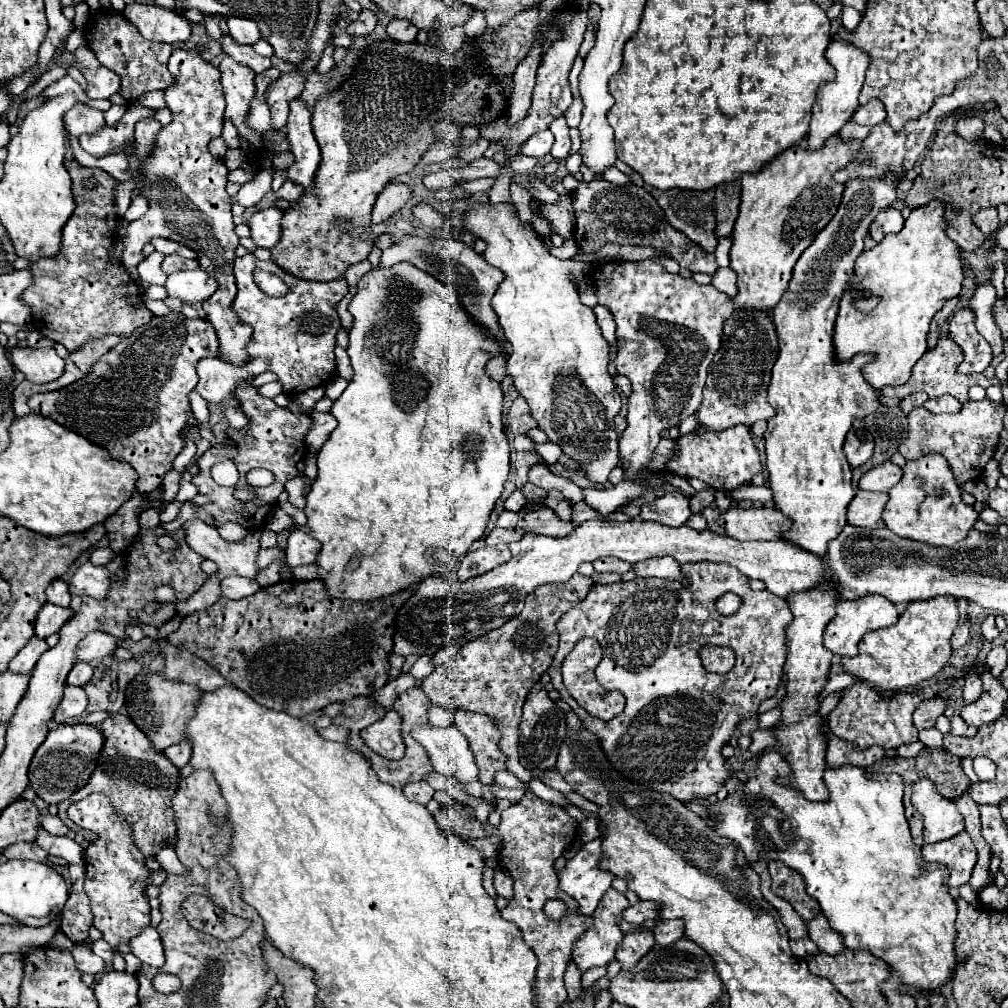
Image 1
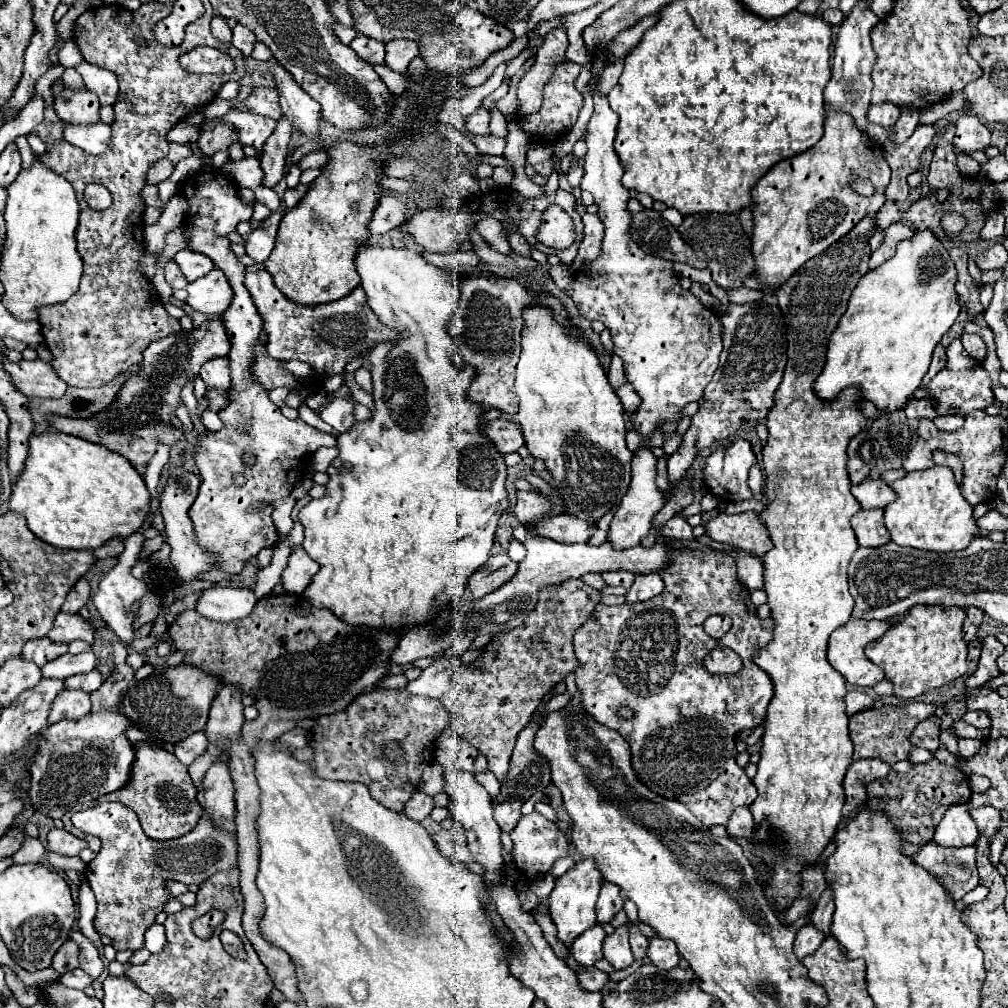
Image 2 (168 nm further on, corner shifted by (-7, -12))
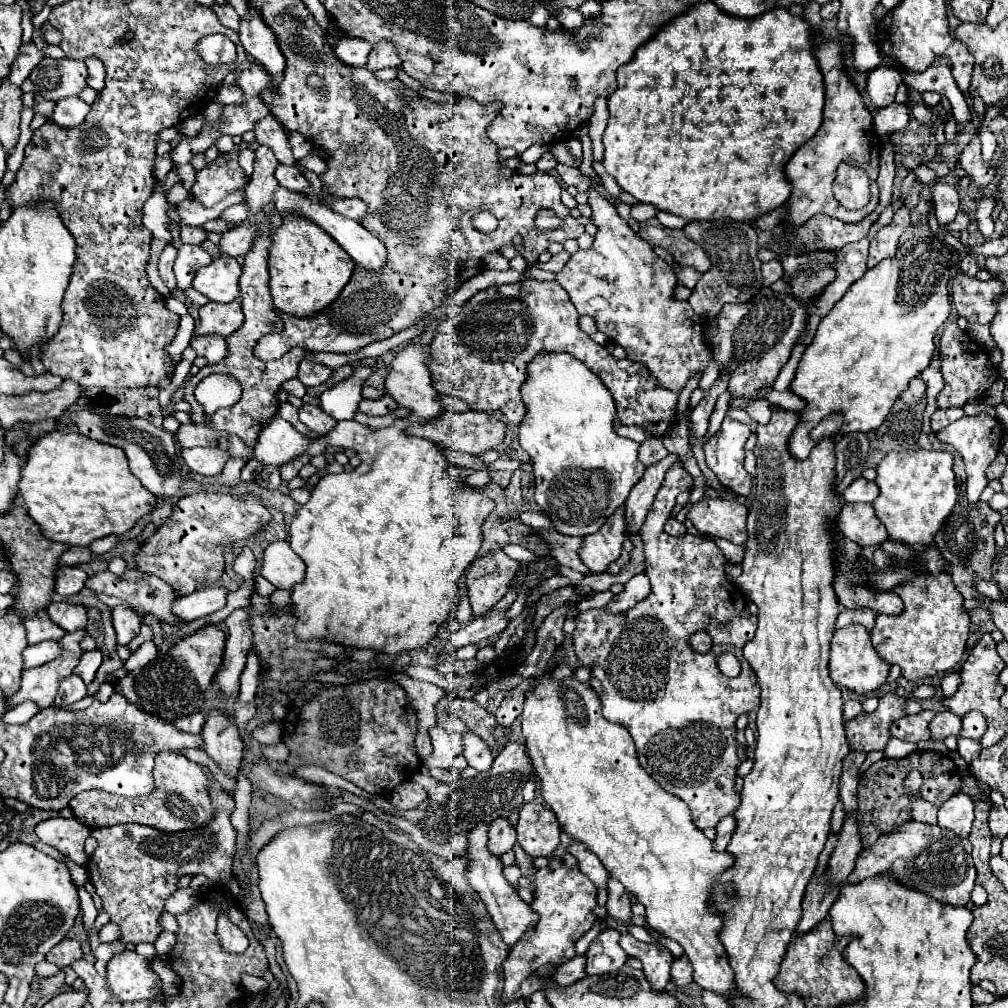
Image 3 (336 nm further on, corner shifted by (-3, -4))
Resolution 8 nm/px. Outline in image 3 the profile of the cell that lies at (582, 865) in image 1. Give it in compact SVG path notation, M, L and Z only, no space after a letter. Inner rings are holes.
M571 854L553 856L547 868L541 868L535 874L535 900L533 910L539 914L539 922L527 940L515 944L509 950L509 958L503 964L503 996L505 1000L525 998L537 990L541 990L541 982L533 976L541 966L555 964L561 966L563 962L575 956L575 942L595 924L597 916L593 908L597 906L597 888L587 880L581 872L579 862L573 860Z

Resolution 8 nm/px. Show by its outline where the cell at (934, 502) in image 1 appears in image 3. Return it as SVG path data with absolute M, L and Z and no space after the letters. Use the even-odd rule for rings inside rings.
M899 450L889 452L877 466L877 486L881 490L873 508L885 524L889 538L905 544L929 546L935 534L943 528L945 520L957 504L957 486L953 472L955 456L937 450Z

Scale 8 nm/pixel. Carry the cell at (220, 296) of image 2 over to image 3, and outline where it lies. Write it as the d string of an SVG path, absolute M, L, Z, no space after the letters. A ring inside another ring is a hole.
M217 258L213 260L209 266L197 270L195 278L193 278L193 288L197 292L201 292L205 298L209 298L211 302L231 302L239 296L239 280L241 276L241 264L235 260L235 258Z

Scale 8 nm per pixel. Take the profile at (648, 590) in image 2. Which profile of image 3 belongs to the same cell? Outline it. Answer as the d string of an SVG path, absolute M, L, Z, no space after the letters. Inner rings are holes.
M645 572L633 576L627 584L625 590L617 596L613 596L613 600L607 604L607 608L611 612L625 612L627 608L635 606L637 602L641 602L643 598L647 598L651 592L651 584L649 584L649 576Z

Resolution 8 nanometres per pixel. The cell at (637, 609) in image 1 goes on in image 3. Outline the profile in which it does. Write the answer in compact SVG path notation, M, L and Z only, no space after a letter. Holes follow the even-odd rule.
M679 462L673 466L661 484L645 524L641 526L647 558L645 574L651 580L651 594L627 612L613 614L609 608L591 608L581 612L575 618L577 628L573 632L573 648L579 664L591 668L589 686L601 700L603 716L609 722L621 724L629 730L637 746L641 768L655 782L659 782L663 790L681 798L689 806L695 826L705 830L709 826L717 826L723 816L733 814L741 802L735 792L735 774L737 766L741 764L741 746L735 740L735 722L741 714L759 708L757 676L743 658L741 648L755 636L757 616L749 614L743 592L727 580L727 558L713 540L695 534L677 538L665 534L663 526L671 518L677 496L685 490L691 490L691 486L693 480L683 464ZM703 628L707 628L707 634L713 640L711 650L705 654L693 650L689 644L691 636ZM725 652L735 654L741 662L741 674L735 678L727 678L717 666L717 656Z

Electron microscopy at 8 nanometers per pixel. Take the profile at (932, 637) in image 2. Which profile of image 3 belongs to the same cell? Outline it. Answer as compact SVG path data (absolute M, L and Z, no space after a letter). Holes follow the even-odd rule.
M921 578L911 580L909 584L901 584L897 588L897 594L901 596L905 608L899 616L877 616L875 628L871 630L871 644L881 660L887 664L901 666L903 678L911 682L919 682L927 676L935 676L939 672L947 672L955 668L965 652L965 644L969 638L969 616L963 608L963 596L955 590L951 578Z

